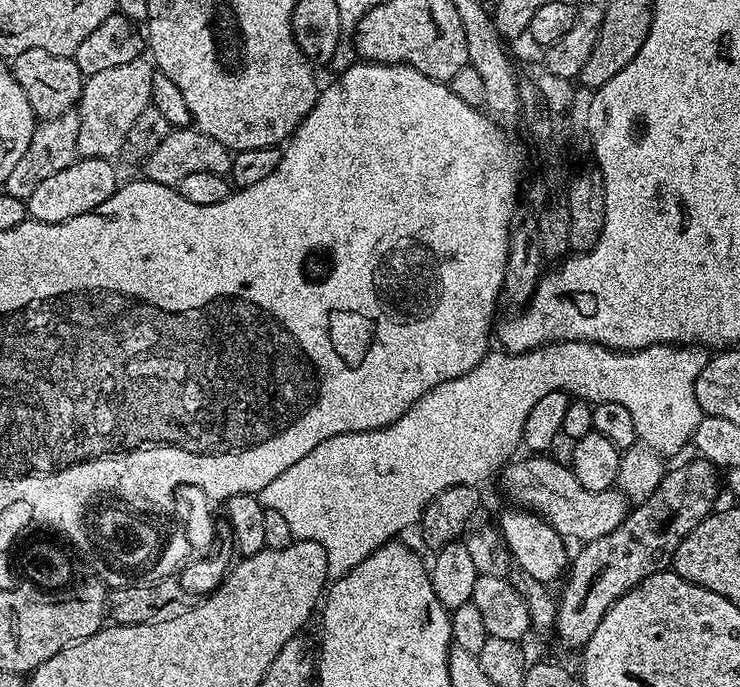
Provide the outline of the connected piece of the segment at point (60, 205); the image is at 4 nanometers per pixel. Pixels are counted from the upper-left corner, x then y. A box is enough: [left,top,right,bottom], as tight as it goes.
[26,158,118,224]

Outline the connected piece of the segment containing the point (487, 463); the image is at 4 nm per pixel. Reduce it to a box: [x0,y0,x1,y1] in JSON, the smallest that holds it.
[258,340,710,577]

